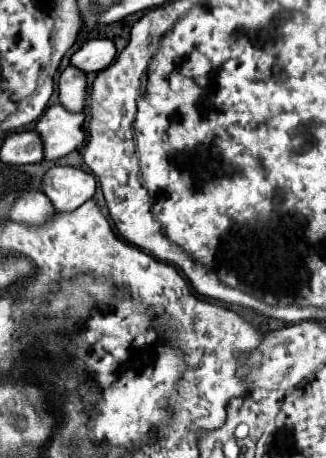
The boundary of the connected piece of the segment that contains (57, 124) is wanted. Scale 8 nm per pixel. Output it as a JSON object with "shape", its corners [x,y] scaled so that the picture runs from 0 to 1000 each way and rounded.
{"shape":[[[181,225],[156,229],[132,255],[107,273],[107,290],[132,308],[132,330],[144,352],[169,352],[181,343],[230,330],[255,303],[255,247],[212,247]]]}

